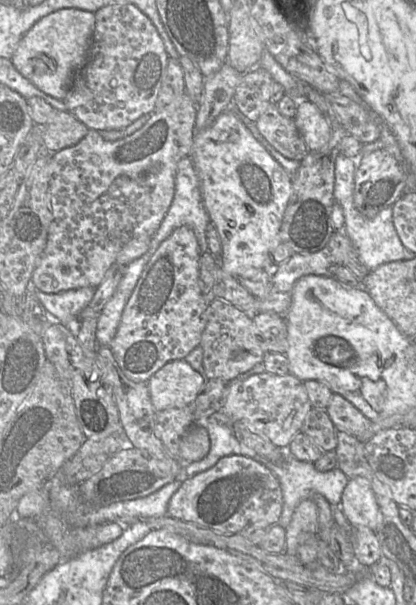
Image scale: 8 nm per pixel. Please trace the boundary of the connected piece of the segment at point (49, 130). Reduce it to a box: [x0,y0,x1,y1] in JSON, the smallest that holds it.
[43,111,88,152]

